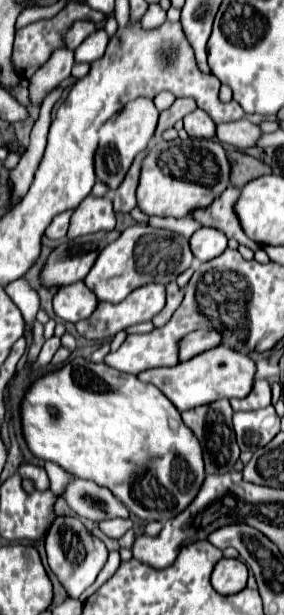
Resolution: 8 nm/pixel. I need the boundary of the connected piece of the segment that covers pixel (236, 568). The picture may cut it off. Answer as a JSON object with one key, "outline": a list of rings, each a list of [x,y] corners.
{"outline":[[[222,558],[212,572],[212,586],[218,594],[234,594],[246,586],[248,568],[240,560]]]}

